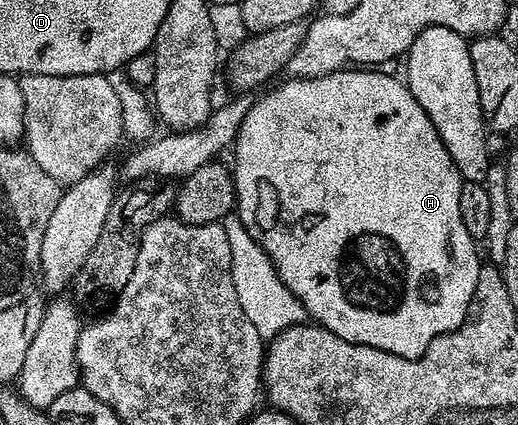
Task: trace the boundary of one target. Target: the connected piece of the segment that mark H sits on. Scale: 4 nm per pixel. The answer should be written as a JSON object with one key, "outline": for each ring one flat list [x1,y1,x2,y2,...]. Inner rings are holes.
{"outline":[[344,69,334,75,320,75,317,79,301,77,295,83,285,84,276,95,268,97,267,104,256,115,242,122,233,152,243,163,267,163,259,179,263,192,259,195,255,219,263,231,279,227,279,244,275,247,274,259,277,271,283,274,285,282,291,283,292,289,296,291,294,294,306,304,309,311,311,306,312,313,320,319,316,320,326,330,350,343,369,345,414,359,426,353,434,338,463,326,470,301,481,286,481,262,479,251,475,248,476,240,461,221,461,189,465,180,459,174,459,168,455,166,439,131,431,124,427,110,417,102,410,86,402,78,394,79,379,71,382,70]]}

